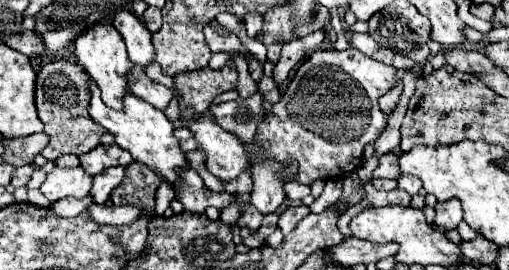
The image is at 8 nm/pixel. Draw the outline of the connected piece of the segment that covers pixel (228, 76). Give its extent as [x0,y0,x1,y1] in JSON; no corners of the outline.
[174,60,238,112]

